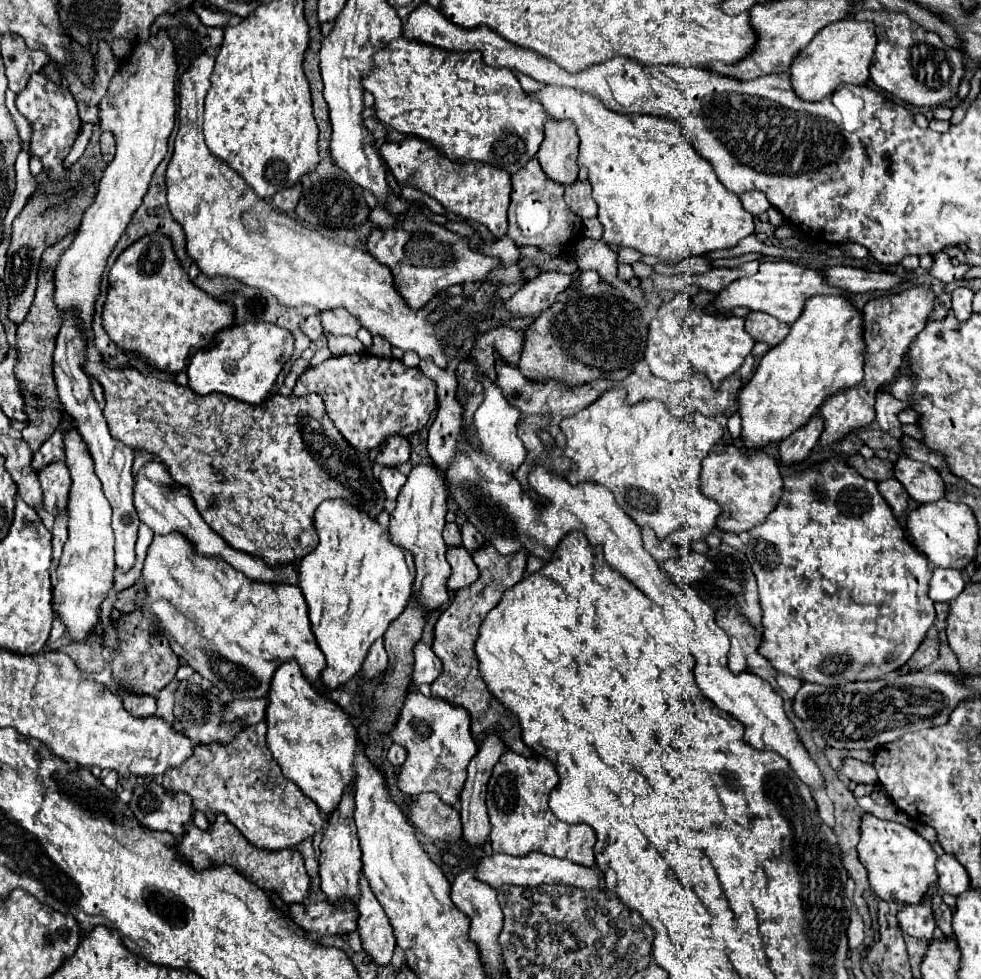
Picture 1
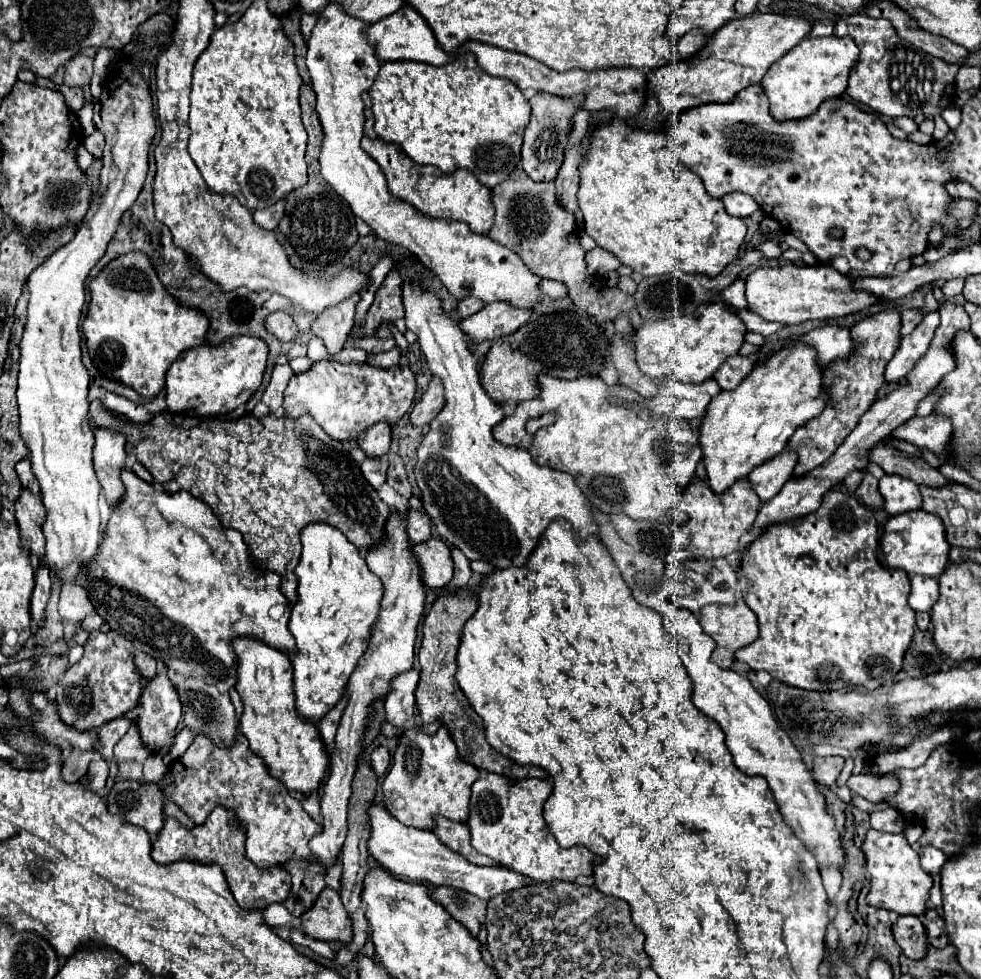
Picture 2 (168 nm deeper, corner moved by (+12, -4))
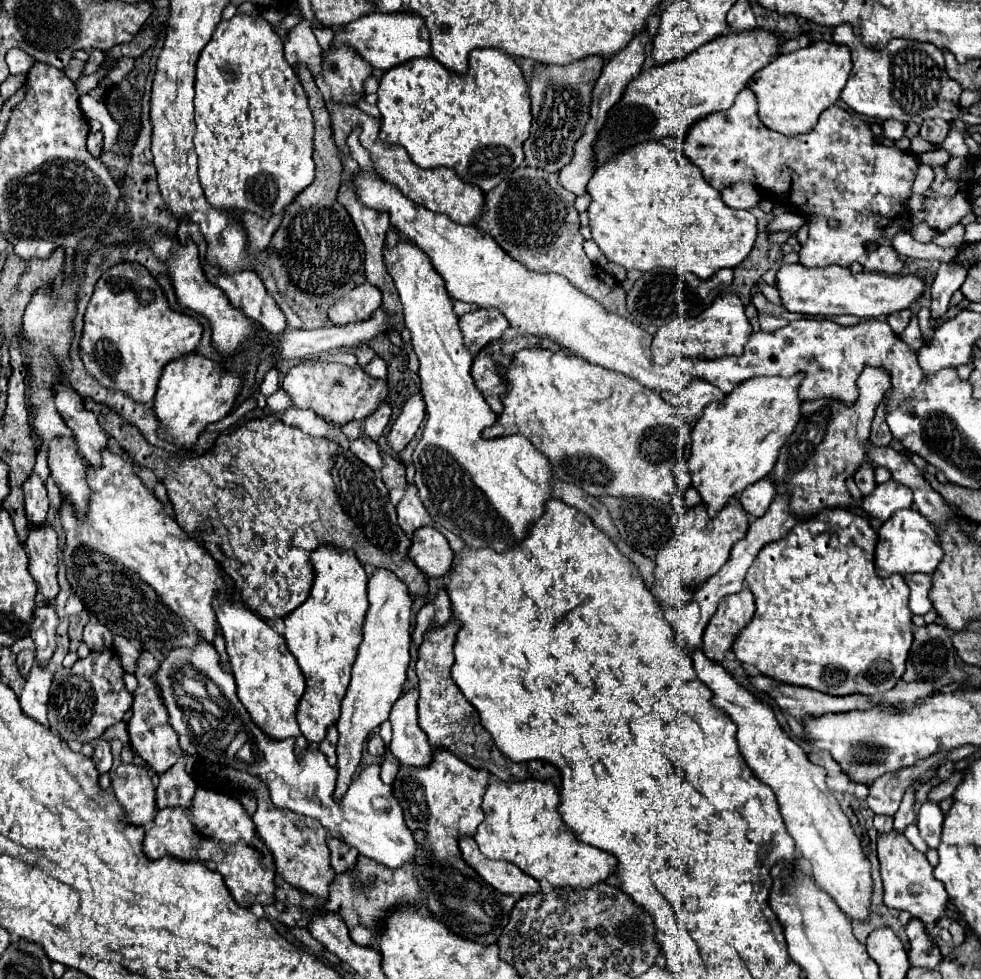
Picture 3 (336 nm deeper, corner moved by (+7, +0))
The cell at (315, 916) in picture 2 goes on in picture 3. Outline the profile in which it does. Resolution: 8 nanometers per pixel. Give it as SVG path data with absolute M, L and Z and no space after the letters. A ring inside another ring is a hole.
M358 856L356 864L356 876L352 874L340 874L330 884L328 900L322 906L322 912L338 912L340 918L350 928L350 938L360 944L368 946L376 936L376 924L380 924L382 916L398 906L398 904L420 904L418 896L418 884L412 874L412 866L404 868L384 868L384 864L376 864L374 860L368 860L364 856Z

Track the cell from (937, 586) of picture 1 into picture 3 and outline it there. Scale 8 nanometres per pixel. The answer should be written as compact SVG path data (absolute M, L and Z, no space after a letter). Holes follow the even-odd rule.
M930 574L906 576L906 584L910 586L910 612L926 614L932 608L932 602L930 602L932 578L930 578Z

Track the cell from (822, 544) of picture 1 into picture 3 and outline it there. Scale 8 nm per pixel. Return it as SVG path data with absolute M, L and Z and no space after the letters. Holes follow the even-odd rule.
M840 506L824 508L820 514L800 520L788 536L766 544L746 574L746 588L756 598L756 614L732 646L736 658L756 666L774 680L814 688L832 696L878 696L894 688L904 674L914 624L908 608L908 584L902 576L876 576L874 546L876 530L868 518Z

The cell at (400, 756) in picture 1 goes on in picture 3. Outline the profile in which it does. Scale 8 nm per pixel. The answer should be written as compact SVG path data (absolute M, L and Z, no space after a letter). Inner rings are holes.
M374 734L374 736L368 740L368 752L370 752L374 758L384 758L384 756L386 756L386 744L384 744L384 740L382 740L378 734Z

